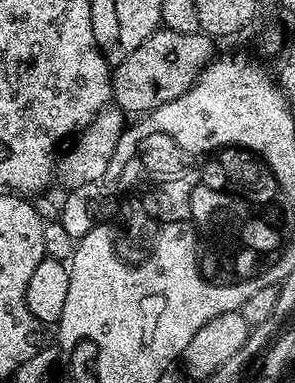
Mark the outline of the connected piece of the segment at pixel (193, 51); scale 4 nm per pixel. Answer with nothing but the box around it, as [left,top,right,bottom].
[112,29,215,113]

